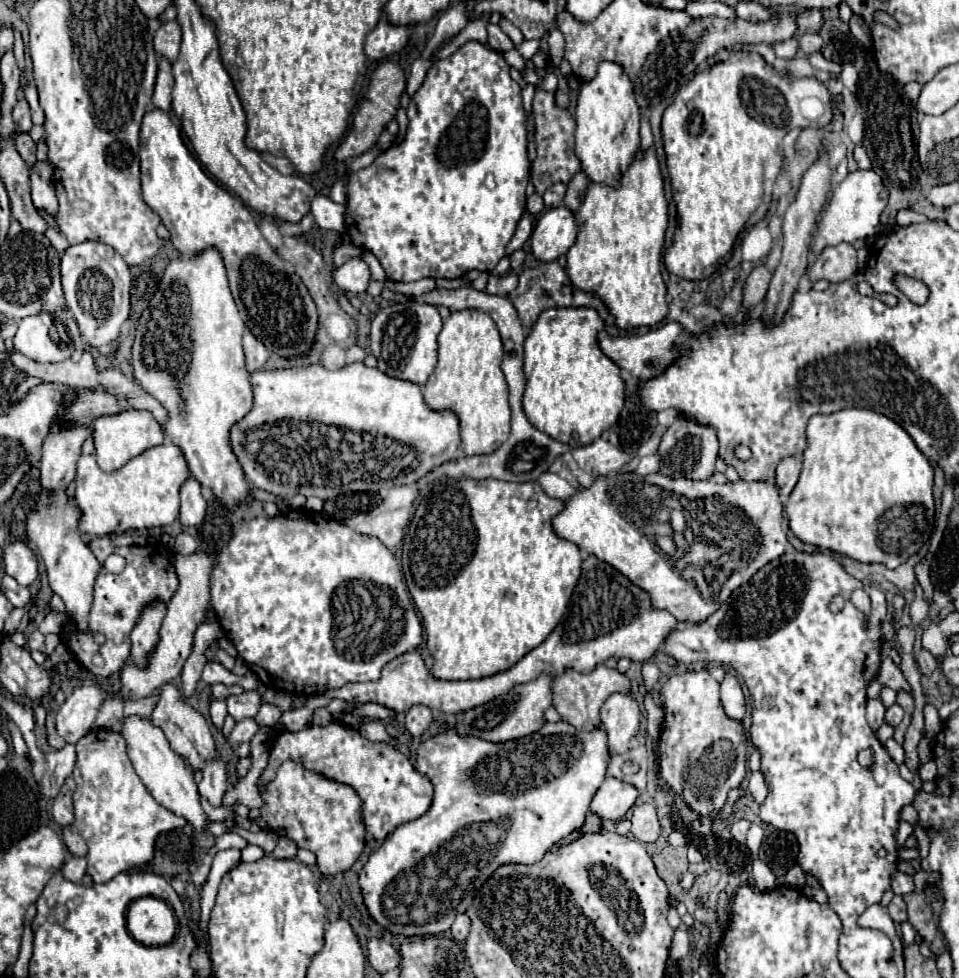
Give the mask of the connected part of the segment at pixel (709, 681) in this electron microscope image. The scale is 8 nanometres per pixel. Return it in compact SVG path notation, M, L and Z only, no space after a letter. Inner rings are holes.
M705 668L671 676L661 688L661 702L663 702L663 712L665 712L665 720L663 720L661 736L659 736L661 778L683 798L683 802L689 806L691 812L699 816L713 816L725 806L729 790L739 786L747 772L747 740L745 740L743 724L727 718L719 700L719 682ZM717 740L729 740L733 742L733 746L709 748Z

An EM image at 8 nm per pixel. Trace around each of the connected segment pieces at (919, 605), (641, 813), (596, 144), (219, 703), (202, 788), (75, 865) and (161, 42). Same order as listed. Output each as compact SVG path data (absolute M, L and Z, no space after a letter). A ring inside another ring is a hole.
M918 581L914 585L915 599L910 605L912 622L919 625L928 615L928 605L923 598L923 590Z
M653 804L635 806L631 812L631 834L641 842L655 842L659 838L659 820Z
M601 62L597 76L581 84L575 120L575 154L587 178L603 186L619 186L619 178L639 150L639 106L633 96L633 82L621 66Z
M215 700L211 704L211 722L213 722L213 726L217 730L221 730L225 716L227 716L227 704L225 704L225 700Z
M221 758L209 762L203 768L203 780L199 782L199 794L205 796L211 802L211 806L221 806L221 800L225 794L225 778L227 778L227 772L225 772L225 764Z
M73 856L69 862L63 864L61 872L65 874L65 878L69 878L71 882L81 882L83 874L87 870L87 860L81 858L81 856Z
M165 22L159 26L159 30L153 36L153 48L155 54L165 56L169 62L177 60L179 54L179 42L181 42L181 28L177 22Z

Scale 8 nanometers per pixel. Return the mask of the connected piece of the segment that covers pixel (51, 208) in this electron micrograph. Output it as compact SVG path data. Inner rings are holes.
M31 170L31 196L33 196L35 208L55 216L55 212L57 212L57 198L55 198L53 184L41 180L33 170Z

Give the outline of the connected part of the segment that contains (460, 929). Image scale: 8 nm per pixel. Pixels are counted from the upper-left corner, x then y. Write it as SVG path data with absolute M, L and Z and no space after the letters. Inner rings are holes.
M457 914L453 926L451 926L451 932L453 932L453 938L457 942L465 942L467 936L469 936L469 930L471 930L471 920L467 914Z

